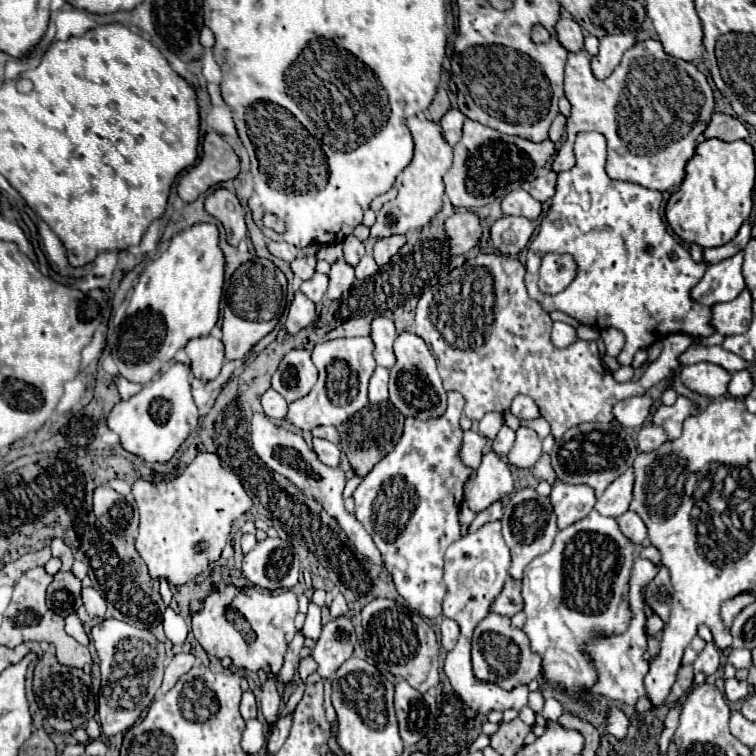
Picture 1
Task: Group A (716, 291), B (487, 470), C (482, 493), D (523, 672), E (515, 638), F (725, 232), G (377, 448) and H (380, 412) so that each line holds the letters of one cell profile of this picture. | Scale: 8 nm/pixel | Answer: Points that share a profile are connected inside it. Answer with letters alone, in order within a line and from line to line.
A
B C
D E
F
G H

